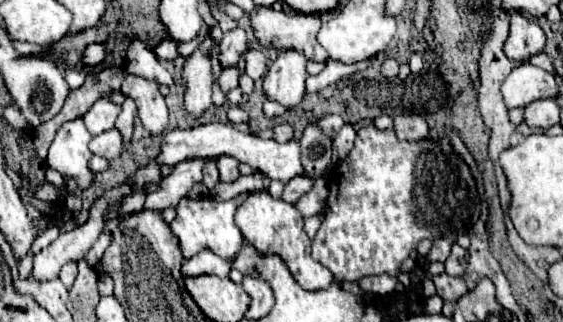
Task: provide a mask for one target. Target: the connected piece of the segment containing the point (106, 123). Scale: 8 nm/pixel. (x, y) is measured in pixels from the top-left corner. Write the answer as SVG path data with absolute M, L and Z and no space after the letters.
M100 98L84 116L84 124L90 130L90 134L102 134L114 128L114 122L120 112L122 112L122 104L116 104L108 98Z

